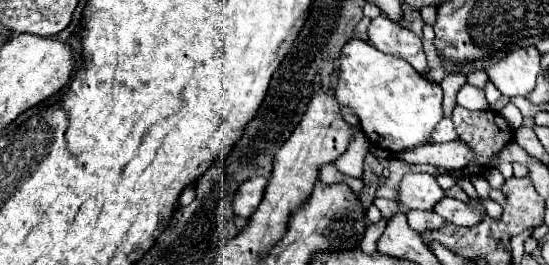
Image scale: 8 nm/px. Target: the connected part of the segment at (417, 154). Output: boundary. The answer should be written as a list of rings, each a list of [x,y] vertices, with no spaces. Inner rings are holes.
[[[443,142],[443,144],[425,144],[421,148],[409,148],[409,152],[397,152],[395,158],[409,164],[431,164],[445,170],[459,170],[473,158],[473,152],[461,142]]]

